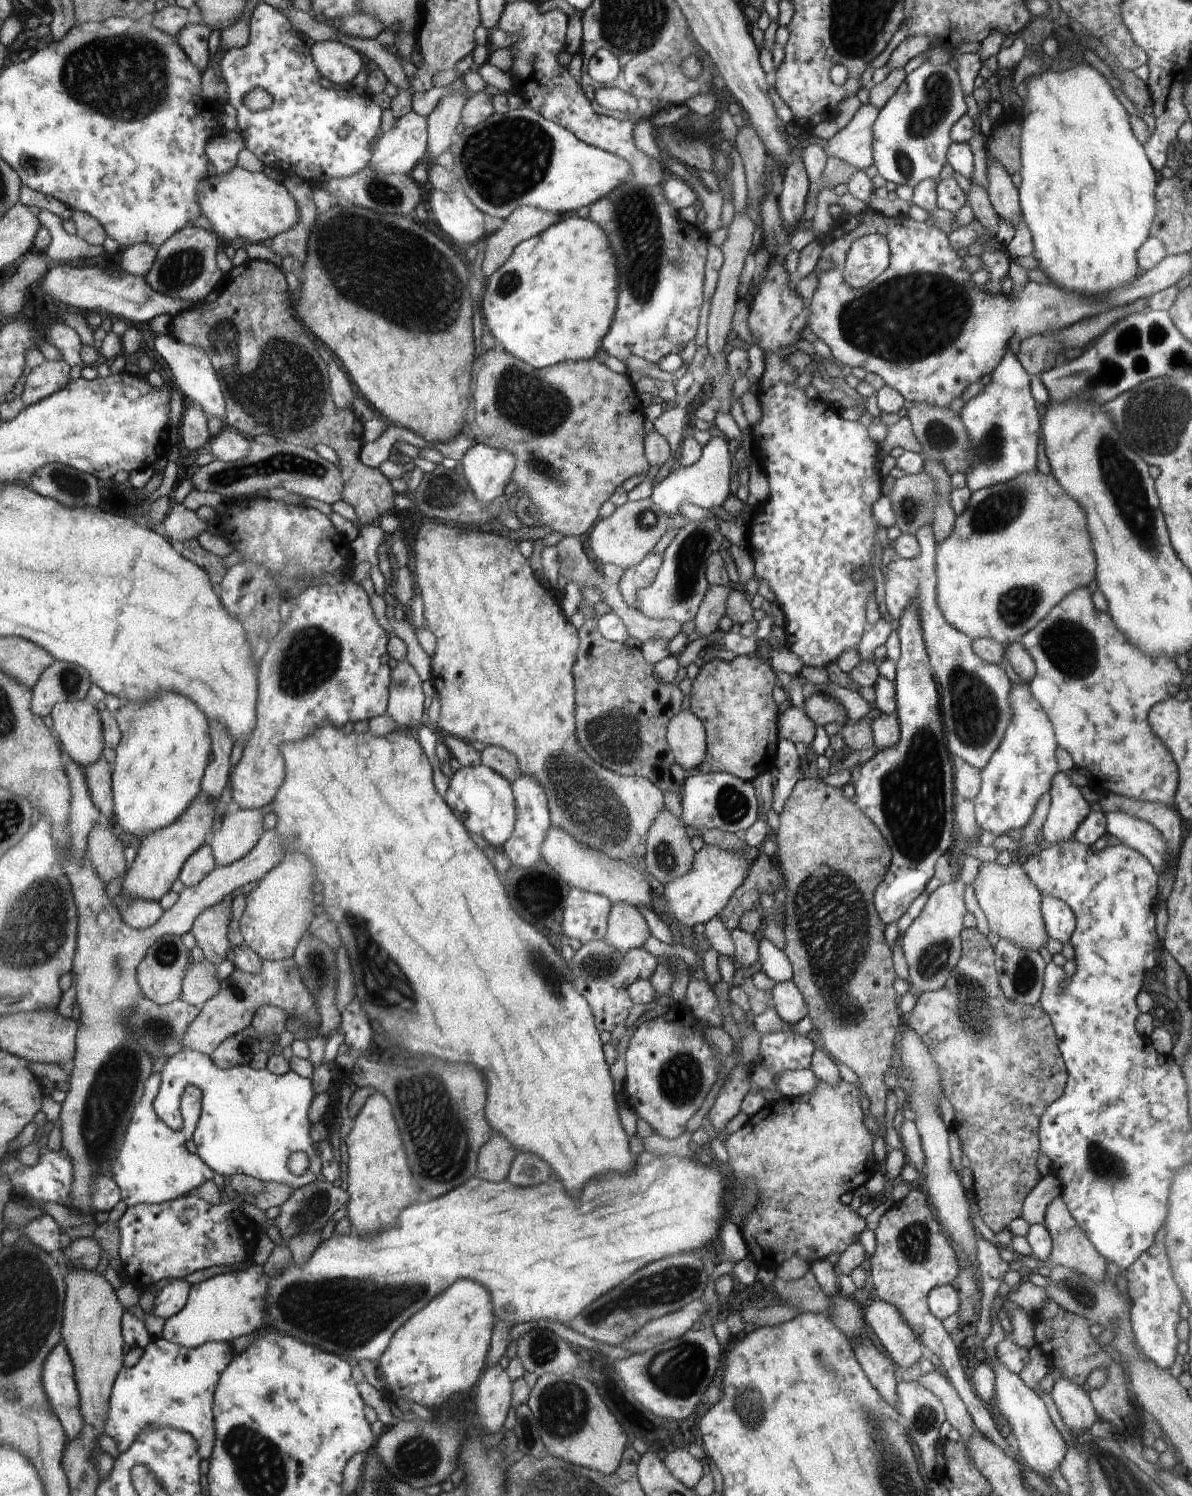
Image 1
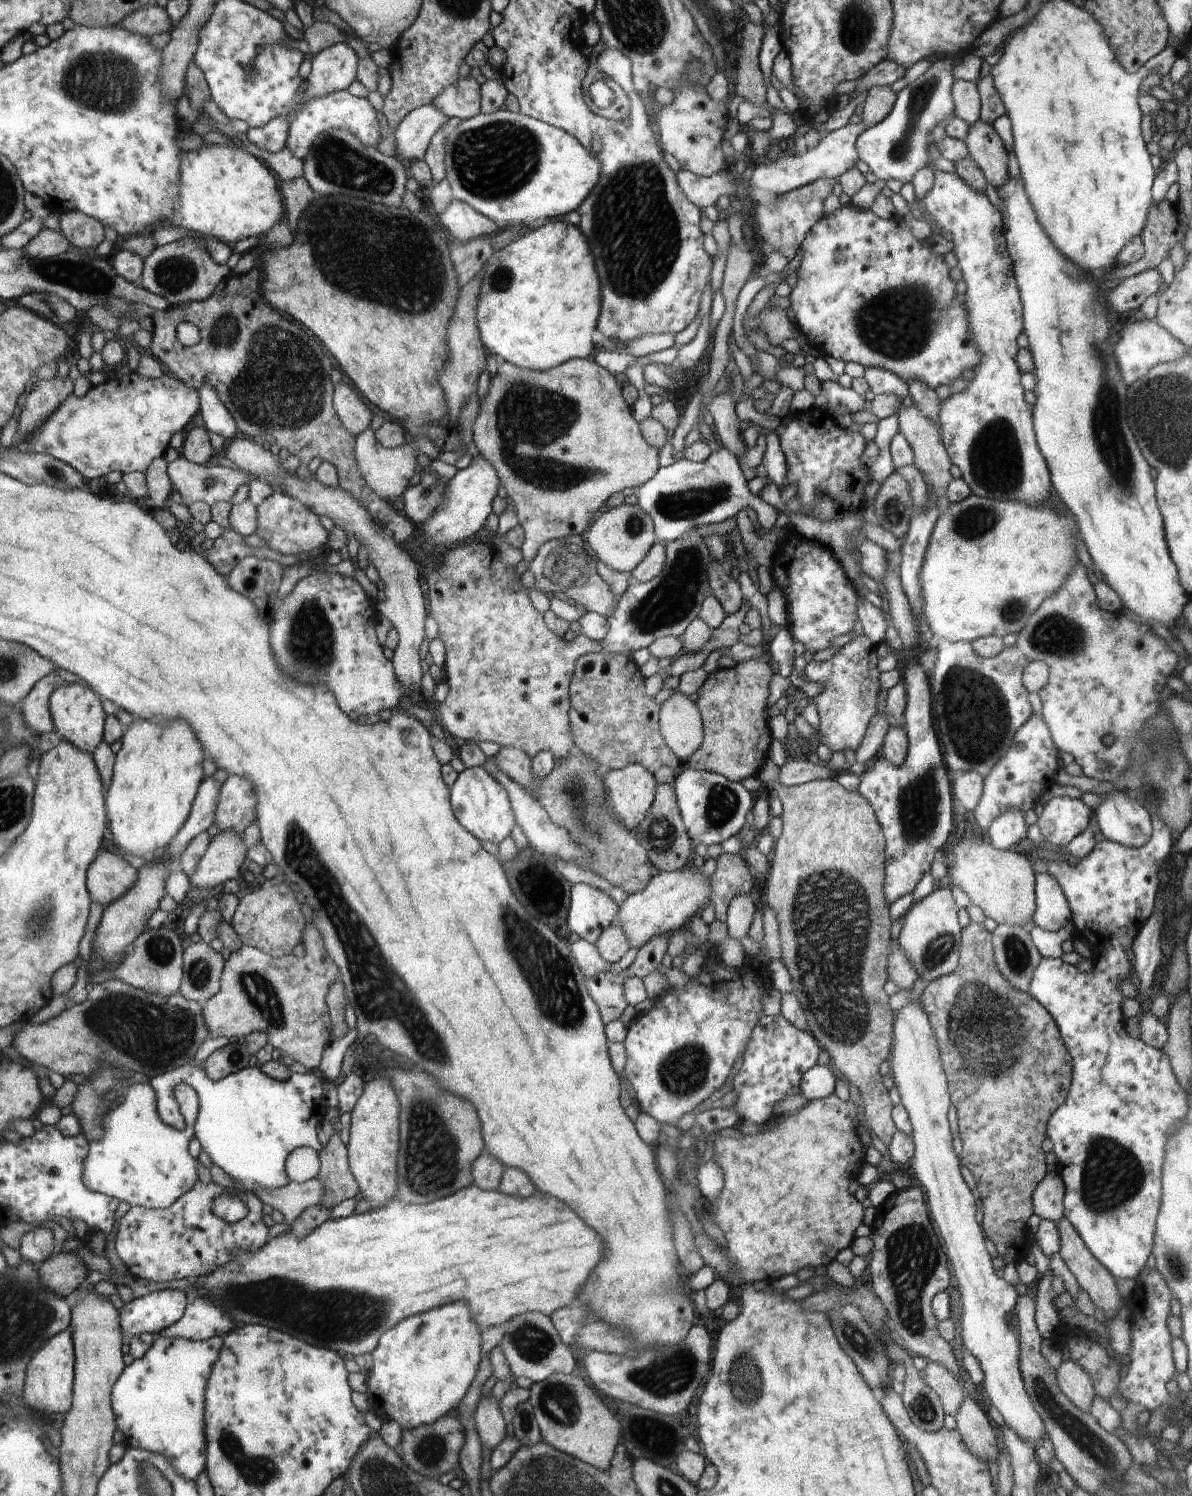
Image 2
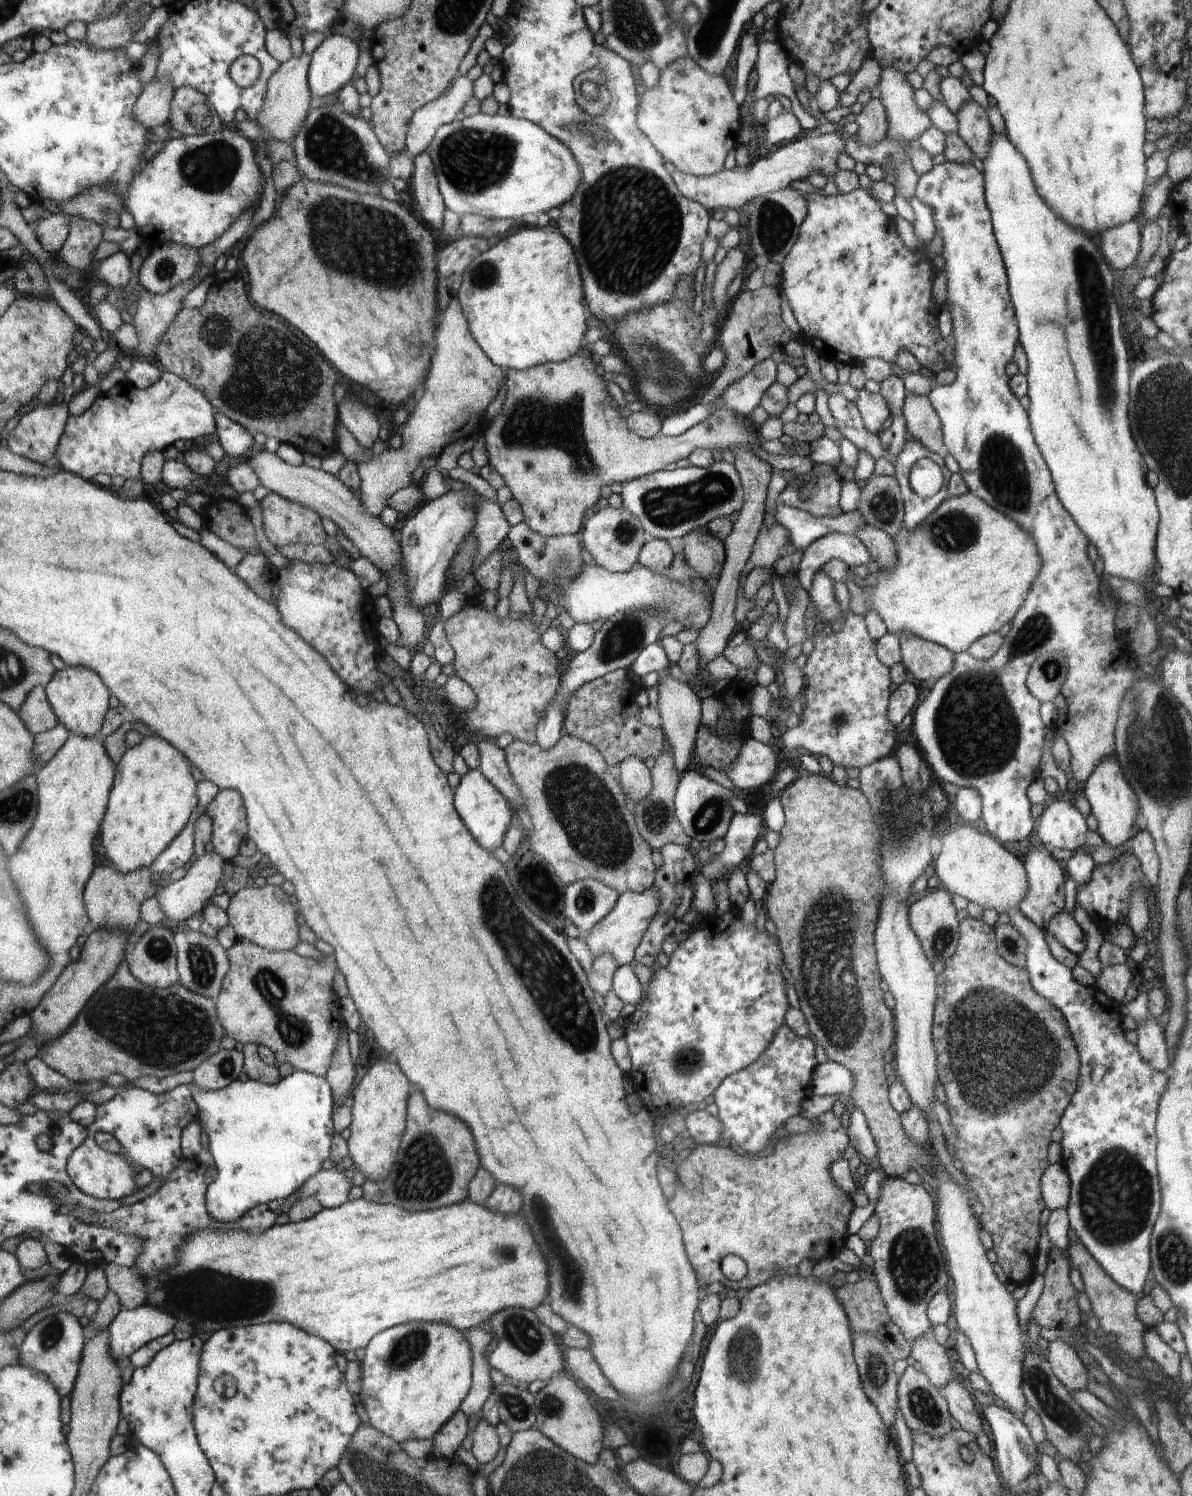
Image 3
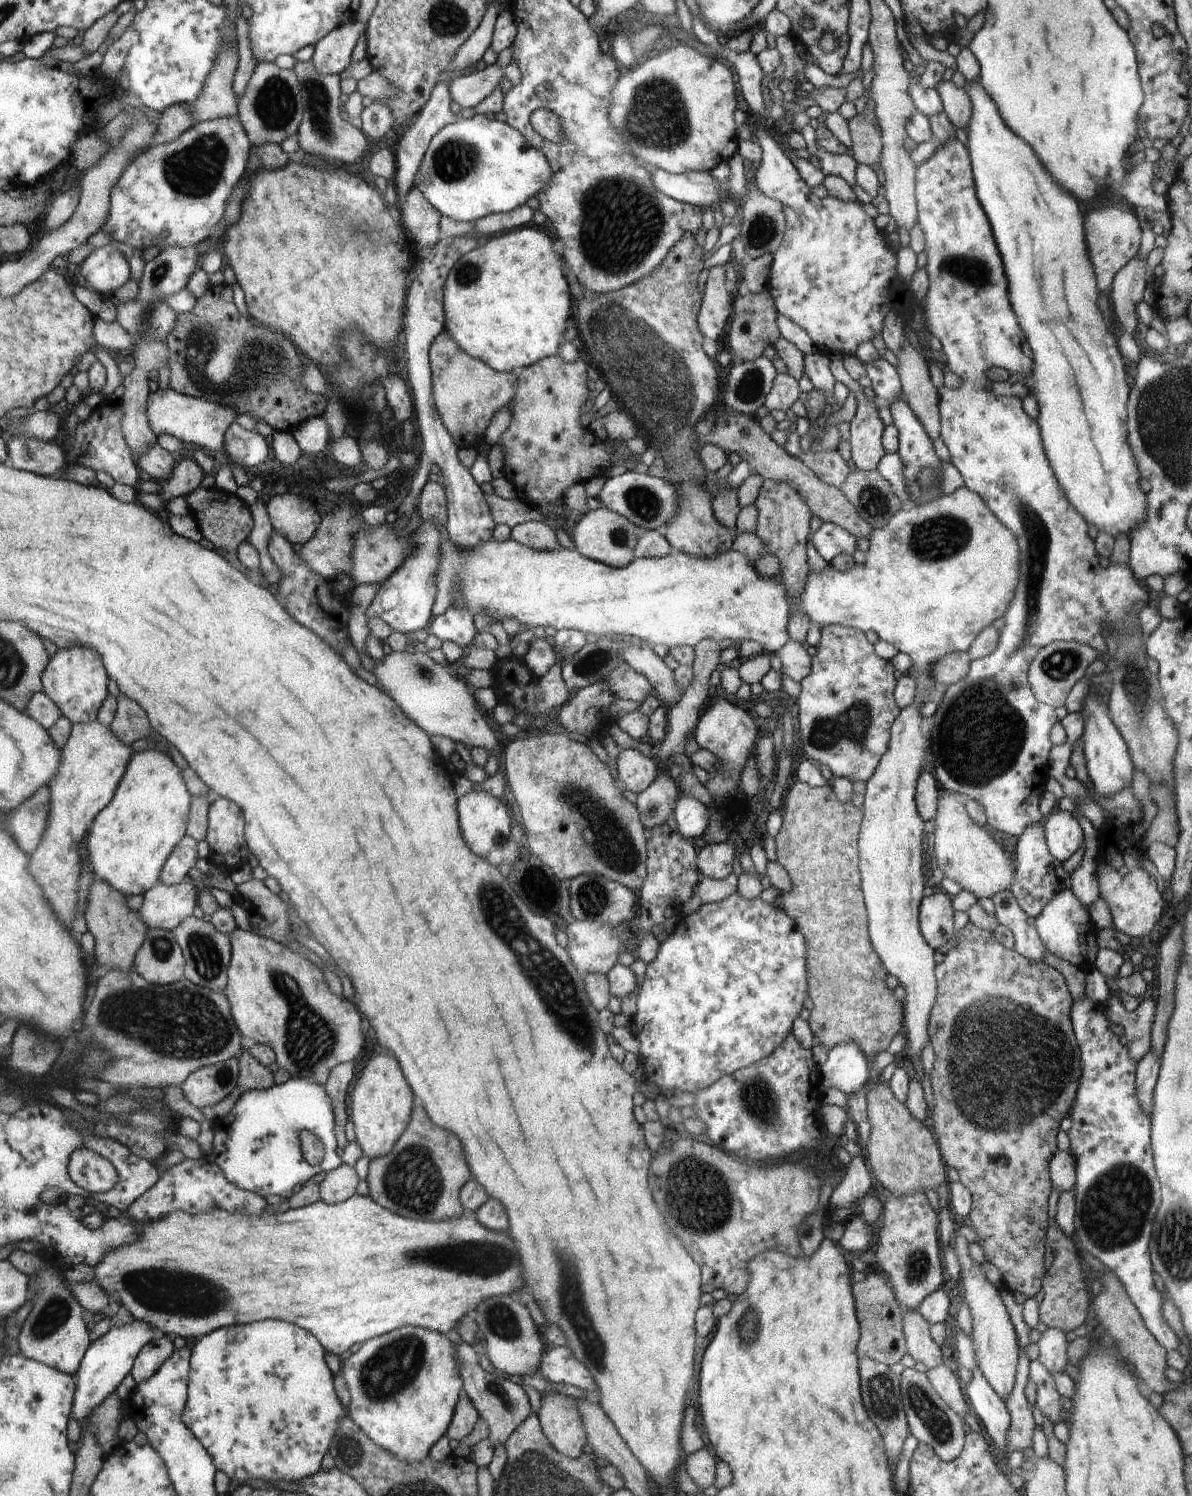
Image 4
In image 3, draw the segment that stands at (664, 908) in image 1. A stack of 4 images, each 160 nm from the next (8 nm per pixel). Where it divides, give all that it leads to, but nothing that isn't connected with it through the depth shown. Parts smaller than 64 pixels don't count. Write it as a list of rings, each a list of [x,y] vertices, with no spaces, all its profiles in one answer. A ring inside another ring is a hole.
[[[650,887],[641,893],[623,892],[616,901],[616,906],[598,924],[588,932],[585,940],[593,957],[610,953],[620,965],[629,965],[635,957],[635,950],[649,929],[652,919],[661,910],[661,894]]]

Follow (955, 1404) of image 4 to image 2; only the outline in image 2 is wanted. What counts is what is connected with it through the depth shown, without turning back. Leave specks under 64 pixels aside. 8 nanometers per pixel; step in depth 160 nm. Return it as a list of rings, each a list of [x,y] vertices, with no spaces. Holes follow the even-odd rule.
[[[968,1396],[965,1397],[955,1416],[957,1431],[963,1438],[966,1448],[969,1448],[974,1456],[986,1464],[990,1460],[998,1464],[998,1452],[1000,1452],[998,1440],[987,1413],[982,1410],[980,1403],[979,1399],[973,1400]]]

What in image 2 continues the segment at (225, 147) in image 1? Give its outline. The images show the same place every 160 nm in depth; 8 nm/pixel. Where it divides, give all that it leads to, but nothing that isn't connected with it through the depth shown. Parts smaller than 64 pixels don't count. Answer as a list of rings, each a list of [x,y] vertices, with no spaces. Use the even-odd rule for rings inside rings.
[[[278,117],[270,120],[264,128],[250,127],[246,132],[246,138],[259,149],[277,153],[285,147],[288,130],[289,122],[282,117]]]

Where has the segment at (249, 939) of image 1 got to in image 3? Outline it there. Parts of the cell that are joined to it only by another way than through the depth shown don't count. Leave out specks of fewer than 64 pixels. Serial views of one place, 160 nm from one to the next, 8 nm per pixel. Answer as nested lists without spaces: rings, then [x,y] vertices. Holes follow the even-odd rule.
[[[267,884],[258,888],[249,886],[240,889],[230,898],[226,912],[229,925],[235,930],[238,939],[253,942],[270,952],[292,951],[300,942],[297,914],[290,904],[289,896],[280,885]]]

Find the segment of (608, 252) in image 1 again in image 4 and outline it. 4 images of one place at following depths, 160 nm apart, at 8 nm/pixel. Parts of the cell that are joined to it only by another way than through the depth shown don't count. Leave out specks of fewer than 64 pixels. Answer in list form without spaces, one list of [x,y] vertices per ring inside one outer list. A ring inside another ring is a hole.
[[[527,225],[520,226],[518,229],[512,229],[512,232],[508,232],[508,234],[494,236],[494,238],[487,240],[484,246],[478,246],[474,250],[467,252],[464,256],[461,256],[450,269],[443,286],[444,327],[449,330],[456,344],[459,344],[459,347],[462,347],[464,352],[467,352],[470,356],[484,361],[484,364],[489,364],[490,368],[501,373],[513,371],[516,367],[528,368],[543,358],[558,355],[558,349],[564,341],[563,336],[564,330],[566,330],[566,322],[568,322],[568,318],[572,316],[572,310],[574,310],[574,298],[570,293],[570,286],[566,281],[566,272],[562,268],[565,260],[562,260],[559,252],[558,244],[555,244],[544,232],[541,232],[538,228],[532,228],[532,225]]]

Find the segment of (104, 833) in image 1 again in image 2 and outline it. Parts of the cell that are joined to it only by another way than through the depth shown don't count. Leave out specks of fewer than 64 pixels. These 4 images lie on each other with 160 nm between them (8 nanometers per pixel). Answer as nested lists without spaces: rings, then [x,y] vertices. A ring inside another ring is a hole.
[[[98,851],[93,861],[88,865],[87,889],[92,901],[100,902],[105,908],[122,896],[135,883],[137,870],[122,855],[110,851]]]

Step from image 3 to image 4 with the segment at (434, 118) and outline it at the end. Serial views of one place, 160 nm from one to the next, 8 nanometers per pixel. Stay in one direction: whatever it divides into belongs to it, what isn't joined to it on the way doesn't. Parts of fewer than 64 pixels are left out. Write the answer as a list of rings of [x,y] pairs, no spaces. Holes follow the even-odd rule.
[[[482,65],[466,76],[452,80],[449,91],[451,99],[461,108],[473,108],[480,104],[504,78],[503,68],[496,65]]]

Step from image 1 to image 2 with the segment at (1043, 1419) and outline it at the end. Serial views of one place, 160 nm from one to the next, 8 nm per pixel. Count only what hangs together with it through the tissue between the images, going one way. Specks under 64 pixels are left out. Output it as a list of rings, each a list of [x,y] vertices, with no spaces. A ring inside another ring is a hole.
[[[918,998],[912,1004],[905,1006],[902,1010],[895,1012],[893,1022],[893,1047],[890,1056],[890,1074],[894,1078],[895,1086],[901,1096],[901,1103],[908,1113],[913,1131],[913,1143],[915,1146],[914,1156],[912,1157],[912,1170],[916,1181],[920,1182],[925,1194],[927,1206],[930,1206],[930,1216],[938,1225],[940,1236],[946,1246],[946,1256],[949,1260],[953,1285],[960,1290],[962,1299],[962,1337],[966,1350],[980,1363],[985,1379],[980,1387],[981,1397],[987,1403],[996,1406],[996,1410],[1002,1414],[1005,1424],[1019,1439],[1031,1444],[1036,1450],[1039,1444],[1047,1436],[1045,1424],[1042,1417],[1036,1412],[1028,1393],[1026,1392],[1021,1372],[1019,1369],[1019,1340],[1008,1328],[1006,1316],[1010,1310],[1014,1309],[1019,1297],[1016,1287],[1008,1284],[1002,1277],[996,1275],[992,1265],[992,1257],[986,1251],[984,1234],[981,1223],[976,1221],[977,1201],[972,1195],[972,1191],[966,1185],[962,1173],[959,1156],[952,1147],[952,1133],[948,1124],[948,1108],[952,1104],[949,1093],[947,1076],[943,1069],[943,1062],[939,1053],[937,1040],[935,1039],[930,1021],[925,1010],[919,1003]]]

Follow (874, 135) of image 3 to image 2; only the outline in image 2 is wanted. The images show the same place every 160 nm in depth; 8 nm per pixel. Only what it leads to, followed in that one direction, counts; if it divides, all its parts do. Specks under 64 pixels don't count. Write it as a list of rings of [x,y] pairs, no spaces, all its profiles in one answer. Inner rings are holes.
[[[891,85],[873,86],[868,89],[864,100],[862,121],[868,127],[878,124],[890,114],[897,94],[890,88]]]

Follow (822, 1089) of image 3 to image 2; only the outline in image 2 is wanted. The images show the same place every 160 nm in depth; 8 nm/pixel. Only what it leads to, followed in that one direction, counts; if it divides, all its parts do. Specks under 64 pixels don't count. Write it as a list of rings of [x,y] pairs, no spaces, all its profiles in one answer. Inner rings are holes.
[[[814,1065],[807,1070],[800,1081],[800,1092],[807,1102],[820,1100],[834,1094],[837,1073],[831,1066]]]

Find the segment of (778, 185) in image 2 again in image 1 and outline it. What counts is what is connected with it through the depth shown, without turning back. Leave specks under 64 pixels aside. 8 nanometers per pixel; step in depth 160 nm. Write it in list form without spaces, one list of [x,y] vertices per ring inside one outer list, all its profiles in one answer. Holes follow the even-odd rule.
[[[862,105],[847,126],[828,139],[825,152],[864,171],[873,164],[873,124],[879,110],[873,105]]]

